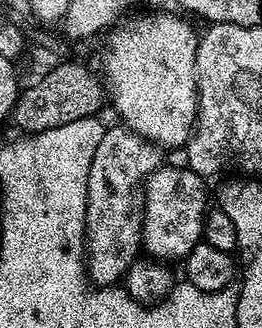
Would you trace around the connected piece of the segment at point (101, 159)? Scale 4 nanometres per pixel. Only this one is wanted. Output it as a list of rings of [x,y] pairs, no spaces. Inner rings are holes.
[[[127,127],[105,128],[94,163],[90,163],[86,191],[86,277],[93,286],[112,287],[123,282],[128,268],[141,250],[140,219],[142,216],[142,186],[154,170],[161,168],[161,146],[153,145]]]

